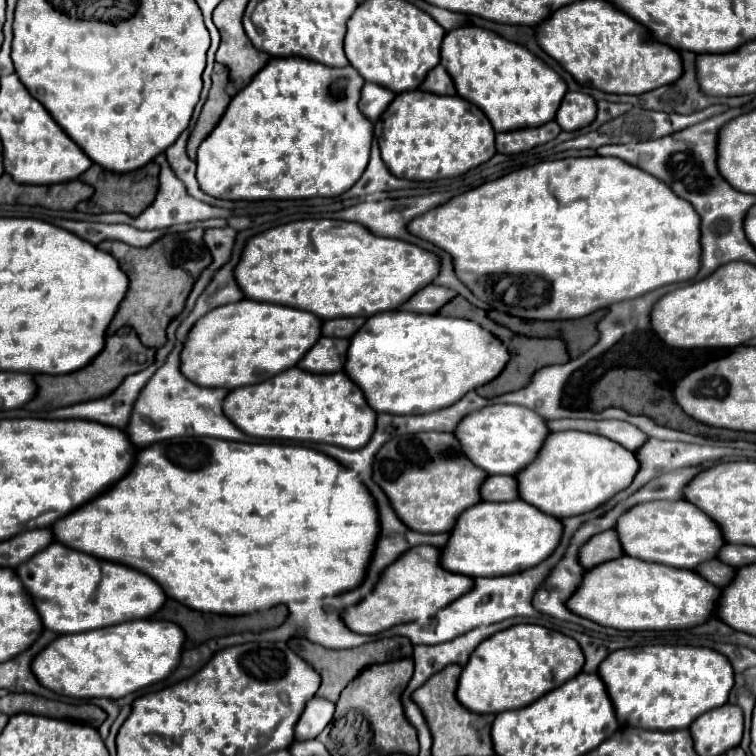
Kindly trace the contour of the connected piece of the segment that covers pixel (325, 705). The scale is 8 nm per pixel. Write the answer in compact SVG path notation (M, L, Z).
M313 697L301 719L297 721L297 727L295 727L295 739L315 739L323 729L325 725L331 721L333 717L333 711L335 711L335 703L331 703L329 699L321 699L321 697Z

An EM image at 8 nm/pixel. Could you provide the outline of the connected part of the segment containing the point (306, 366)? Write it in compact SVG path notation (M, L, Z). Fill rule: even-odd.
M321 337L317 341L317 347L301 359L303 371L309 373L337 373L343 371L345 355L347 355L349 339L337 339L337 337Z

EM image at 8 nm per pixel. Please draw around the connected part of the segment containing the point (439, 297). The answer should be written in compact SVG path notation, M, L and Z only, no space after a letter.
M427 285L421 291L417 291L411 299L407 299L399 309L403 311L417 311L417 313L437 313L449 299L453 299L457 293L439 287L439 285Z

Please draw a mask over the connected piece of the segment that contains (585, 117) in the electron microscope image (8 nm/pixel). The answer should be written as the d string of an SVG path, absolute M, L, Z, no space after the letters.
M567 91L563 103L555 115L555 121L563 131L577 131L587 127L597 113L595 99L581 91Z

